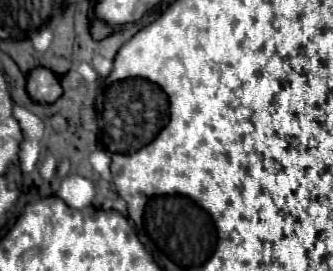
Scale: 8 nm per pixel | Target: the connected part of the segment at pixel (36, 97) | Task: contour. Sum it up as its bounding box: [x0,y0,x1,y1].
[26,67,62,103]

